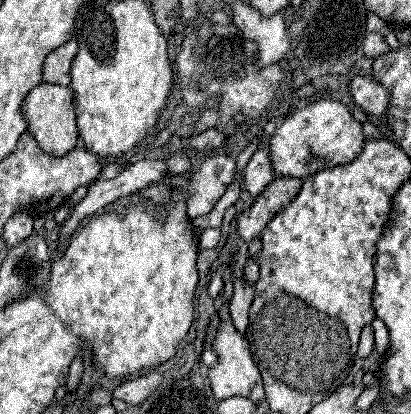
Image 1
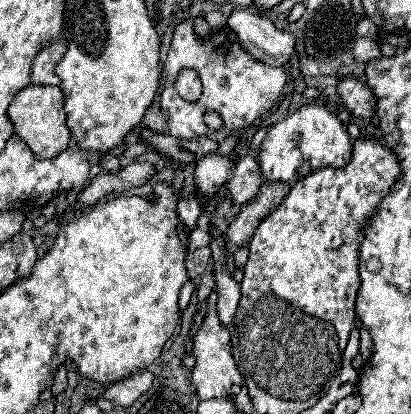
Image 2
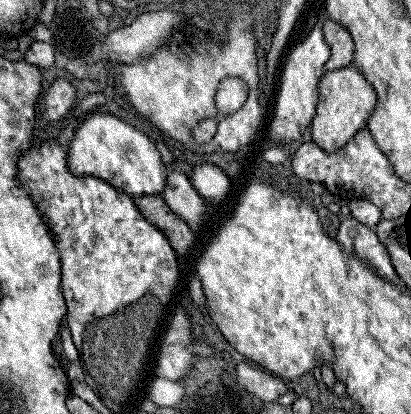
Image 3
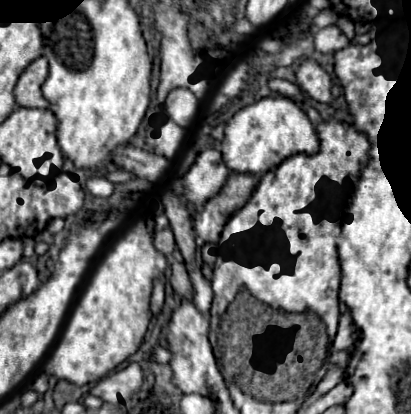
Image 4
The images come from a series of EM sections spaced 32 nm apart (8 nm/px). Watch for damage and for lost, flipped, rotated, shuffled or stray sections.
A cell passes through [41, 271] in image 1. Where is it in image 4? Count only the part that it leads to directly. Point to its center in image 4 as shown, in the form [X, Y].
[21, 279]

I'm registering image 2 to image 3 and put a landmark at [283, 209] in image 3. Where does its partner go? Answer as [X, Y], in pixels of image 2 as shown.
[93, 221]

